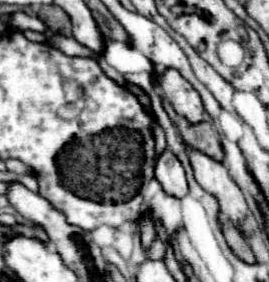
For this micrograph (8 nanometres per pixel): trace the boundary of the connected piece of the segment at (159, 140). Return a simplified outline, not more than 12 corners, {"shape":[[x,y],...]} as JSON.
{"shape":[[154,117],[154,133],[156,157],[167,148],[165,133]]}

